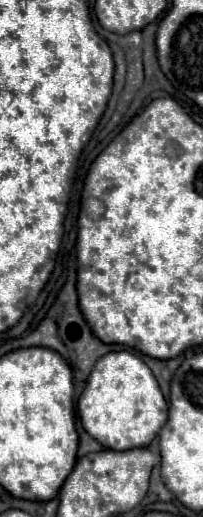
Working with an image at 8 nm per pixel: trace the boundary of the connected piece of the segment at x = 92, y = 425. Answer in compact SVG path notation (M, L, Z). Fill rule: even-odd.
M130 351L106 353L92 369L86 389L78 399L82 427L106 449L126 451L146 447L168 419L168 405L148 365Z

